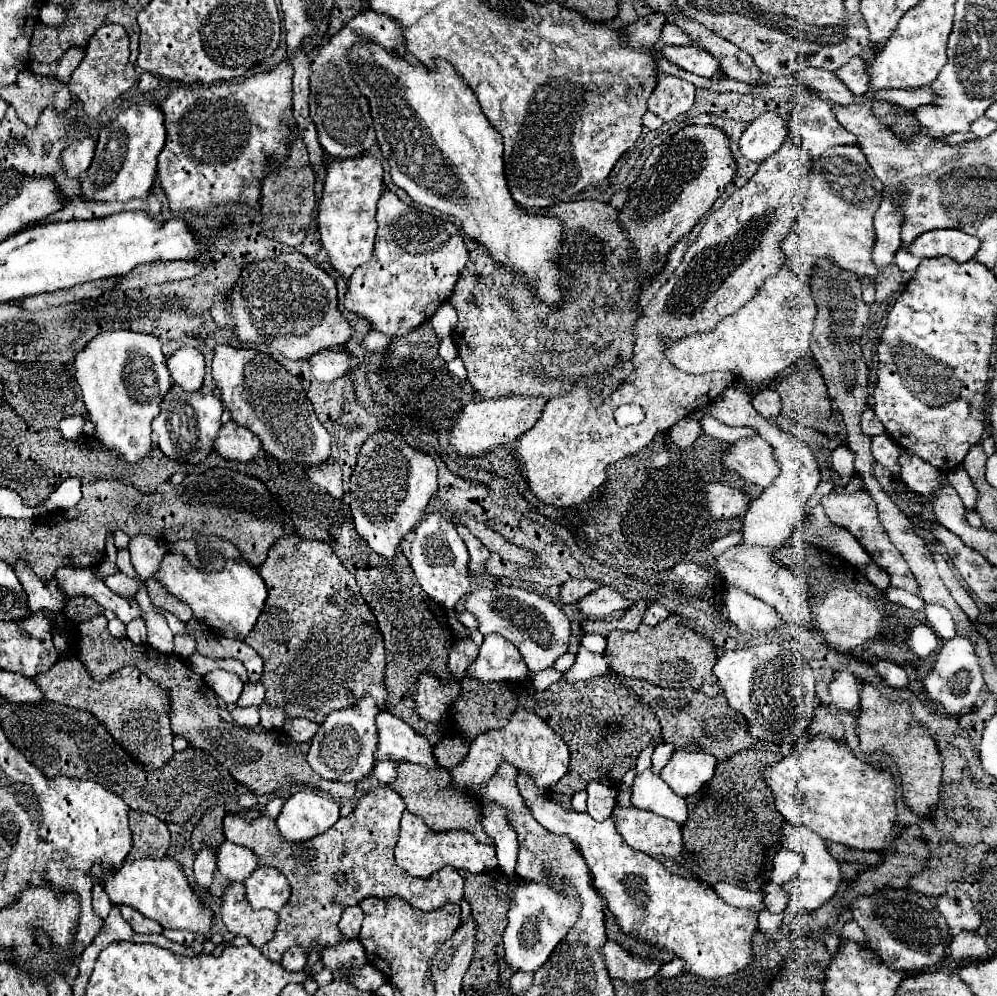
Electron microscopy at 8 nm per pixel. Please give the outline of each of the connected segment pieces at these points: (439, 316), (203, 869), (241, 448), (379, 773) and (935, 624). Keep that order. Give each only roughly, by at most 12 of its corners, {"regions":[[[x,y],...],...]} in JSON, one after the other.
{"regions":[[[443,303],[431,317],[439,339],[451,337],[457,313],[451,303]],[[201,849],[195,857],[195,883],[207,891],[215,873],[215,853]],[[229,421],[215,451],[231,461],[251,461],[261,441],[247,427]],[[387,711],[377,717],[379,745],[371,775],[397,777],[397,761],[439,767],[433,745]],[[927,605],[929,627],[945,641],[955,637],[951,613],[937,605]]]}

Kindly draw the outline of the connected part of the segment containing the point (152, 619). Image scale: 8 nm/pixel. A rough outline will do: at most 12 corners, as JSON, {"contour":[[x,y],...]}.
{"contour":[[139,589],[135,599],[147,623],[147,643],[173,653],[173,633],[163,615]]}

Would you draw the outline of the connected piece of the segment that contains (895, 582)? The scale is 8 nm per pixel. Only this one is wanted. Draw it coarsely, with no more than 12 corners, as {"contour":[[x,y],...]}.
{"contour":[[867,491],[821,497],[827,517],[843,525],[887,571],[893,587],[919,585],[893,547]]}

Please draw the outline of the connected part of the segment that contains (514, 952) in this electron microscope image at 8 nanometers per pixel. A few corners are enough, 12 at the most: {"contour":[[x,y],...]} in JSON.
{"contour":[[547,883],[515,889],[505,963],[535,973],[581,903]]}

